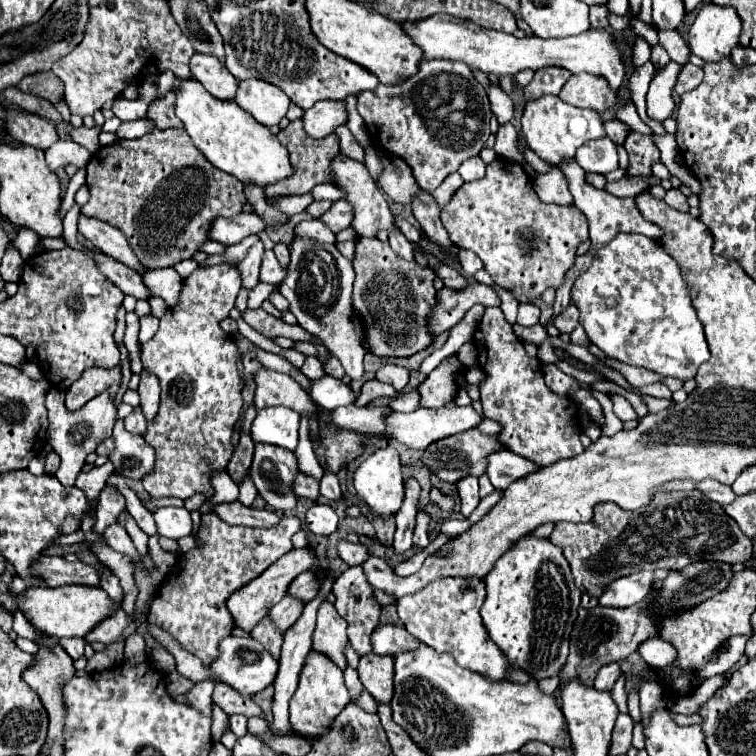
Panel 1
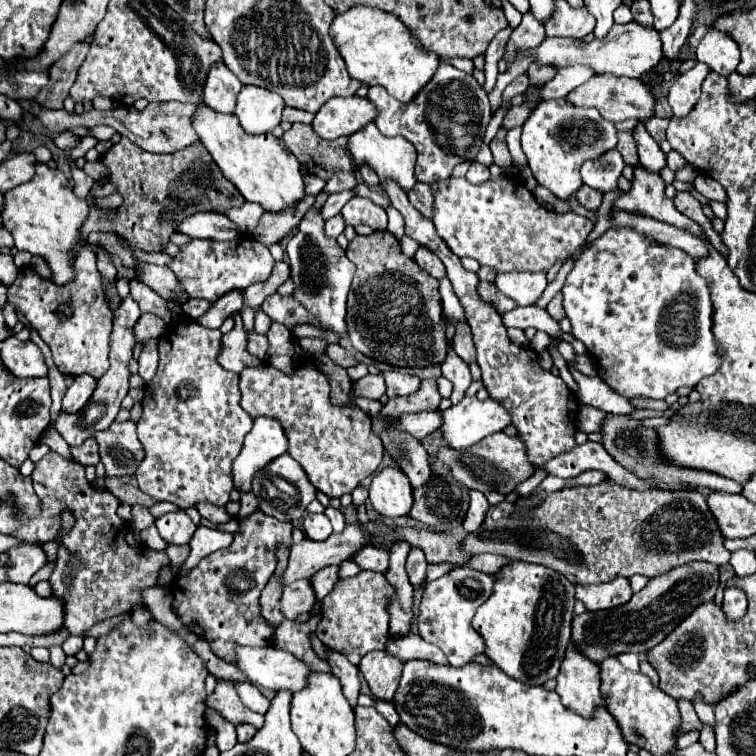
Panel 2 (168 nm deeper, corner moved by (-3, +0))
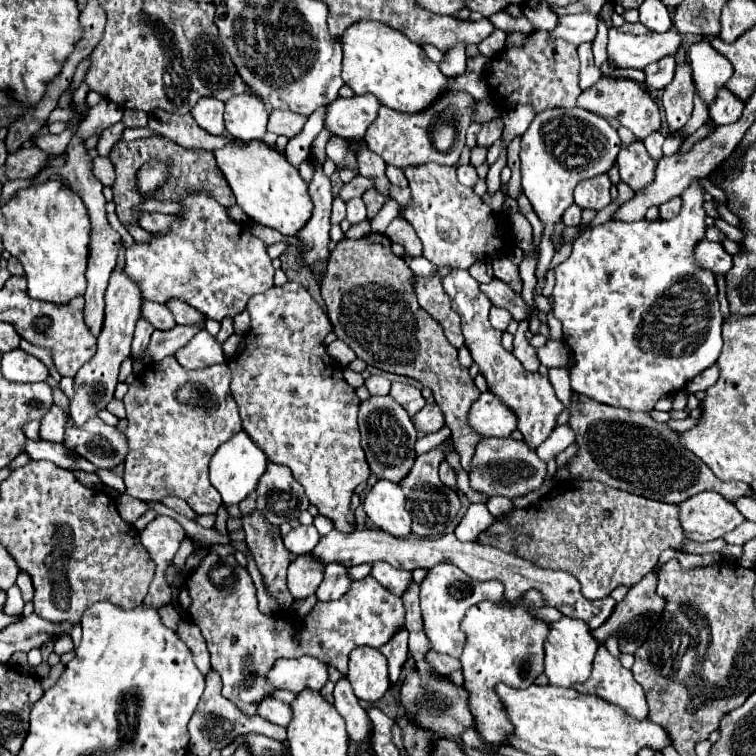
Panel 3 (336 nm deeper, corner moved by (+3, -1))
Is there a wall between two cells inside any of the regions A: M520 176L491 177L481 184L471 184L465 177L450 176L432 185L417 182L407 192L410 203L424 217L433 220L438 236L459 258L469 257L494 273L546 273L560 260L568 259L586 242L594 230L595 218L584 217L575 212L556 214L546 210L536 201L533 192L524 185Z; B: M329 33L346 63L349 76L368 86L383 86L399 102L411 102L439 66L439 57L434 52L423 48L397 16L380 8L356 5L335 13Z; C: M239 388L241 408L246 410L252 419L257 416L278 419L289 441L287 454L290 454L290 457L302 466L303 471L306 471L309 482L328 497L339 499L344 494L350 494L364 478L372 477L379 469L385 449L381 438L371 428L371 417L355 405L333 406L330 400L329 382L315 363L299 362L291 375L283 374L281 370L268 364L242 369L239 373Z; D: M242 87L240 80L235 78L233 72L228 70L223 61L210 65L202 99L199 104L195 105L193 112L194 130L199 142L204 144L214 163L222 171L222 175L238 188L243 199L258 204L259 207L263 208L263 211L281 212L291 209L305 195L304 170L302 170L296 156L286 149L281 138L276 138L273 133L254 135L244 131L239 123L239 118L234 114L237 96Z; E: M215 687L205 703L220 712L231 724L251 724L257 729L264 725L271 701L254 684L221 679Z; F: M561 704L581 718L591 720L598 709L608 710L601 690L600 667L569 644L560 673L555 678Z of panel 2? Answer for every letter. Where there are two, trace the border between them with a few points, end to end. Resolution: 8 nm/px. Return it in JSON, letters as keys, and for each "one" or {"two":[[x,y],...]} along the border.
{"A":{"two":[[431,185],[433,196],[431,219]]},"B":"one","C":"one","D":{"two":[[202,98],[208,106],[216,111],[233,113]]},"E":{"two":[[233,683],[239,699],[251,710],[264,715]]},"F":"one"}

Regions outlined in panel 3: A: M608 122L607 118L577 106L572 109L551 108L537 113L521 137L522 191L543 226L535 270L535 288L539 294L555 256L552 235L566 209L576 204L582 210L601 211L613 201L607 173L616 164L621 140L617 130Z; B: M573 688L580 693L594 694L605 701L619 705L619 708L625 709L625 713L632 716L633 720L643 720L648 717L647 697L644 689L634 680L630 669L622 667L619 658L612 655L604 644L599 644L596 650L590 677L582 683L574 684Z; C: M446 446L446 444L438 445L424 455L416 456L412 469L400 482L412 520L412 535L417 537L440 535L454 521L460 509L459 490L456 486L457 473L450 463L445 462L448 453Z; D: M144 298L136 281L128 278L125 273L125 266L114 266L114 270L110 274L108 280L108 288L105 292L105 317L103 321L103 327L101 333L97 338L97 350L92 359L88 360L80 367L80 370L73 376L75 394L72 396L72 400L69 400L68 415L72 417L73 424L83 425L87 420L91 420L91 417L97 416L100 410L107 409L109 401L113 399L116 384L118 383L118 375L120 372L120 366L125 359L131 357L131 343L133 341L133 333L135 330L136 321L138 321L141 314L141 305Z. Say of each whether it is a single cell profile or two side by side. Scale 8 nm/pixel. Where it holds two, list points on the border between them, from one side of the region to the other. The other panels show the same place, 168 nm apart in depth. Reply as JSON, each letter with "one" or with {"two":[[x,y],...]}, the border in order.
{"A":{"two":[[606,174],[584,179],[573,190],[573,203]]},"B":"one","C":{"two":[[444,462],[438,468],[439,479],[457,493]]},"D":"one"}

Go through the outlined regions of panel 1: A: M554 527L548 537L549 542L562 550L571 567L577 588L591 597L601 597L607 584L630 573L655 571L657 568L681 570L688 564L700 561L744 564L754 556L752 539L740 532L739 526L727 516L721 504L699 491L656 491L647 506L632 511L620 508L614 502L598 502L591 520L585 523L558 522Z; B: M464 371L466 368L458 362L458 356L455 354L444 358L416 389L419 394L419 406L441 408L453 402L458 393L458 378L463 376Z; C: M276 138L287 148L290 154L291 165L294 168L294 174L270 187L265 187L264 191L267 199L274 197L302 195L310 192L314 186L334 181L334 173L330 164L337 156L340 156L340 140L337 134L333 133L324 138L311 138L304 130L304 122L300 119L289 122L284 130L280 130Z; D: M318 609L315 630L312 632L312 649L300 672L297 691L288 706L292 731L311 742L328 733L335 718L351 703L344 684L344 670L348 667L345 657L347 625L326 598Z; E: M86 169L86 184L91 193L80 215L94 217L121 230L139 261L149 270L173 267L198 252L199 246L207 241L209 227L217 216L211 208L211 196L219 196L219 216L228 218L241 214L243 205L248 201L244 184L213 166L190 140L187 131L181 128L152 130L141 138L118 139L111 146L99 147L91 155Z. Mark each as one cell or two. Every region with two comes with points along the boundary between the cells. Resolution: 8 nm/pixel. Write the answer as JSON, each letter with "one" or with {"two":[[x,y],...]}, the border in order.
{"A":"one","B":"one","C":"one","D":{"two":[[311,649],[325,655],[343,671]]},"E":"one"}

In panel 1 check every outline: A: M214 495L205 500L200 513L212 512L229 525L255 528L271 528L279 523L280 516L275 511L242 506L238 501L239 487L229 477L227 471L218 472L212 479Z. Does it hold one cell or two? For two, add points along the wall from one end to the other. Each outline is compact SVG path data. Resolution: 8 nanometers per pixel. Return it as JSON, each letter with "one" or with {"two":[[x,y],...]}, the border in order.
{"A":{"two":[[237,500],[222,501],[214,504],[210,508],[211,511]]}}

